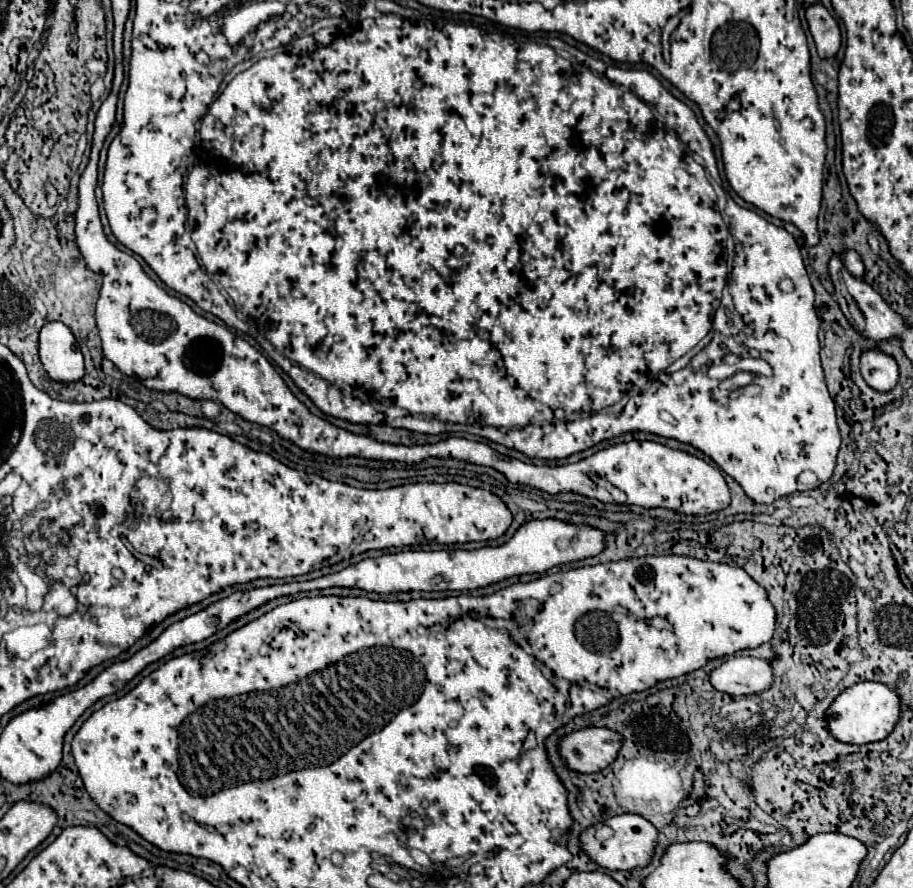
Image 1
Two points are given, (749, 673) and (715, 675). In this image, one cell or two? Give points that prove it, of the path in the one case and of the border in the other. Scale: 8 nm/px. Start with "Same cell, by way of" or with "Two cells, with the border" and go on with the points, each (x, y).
Same cell, by way of (732, 677)

